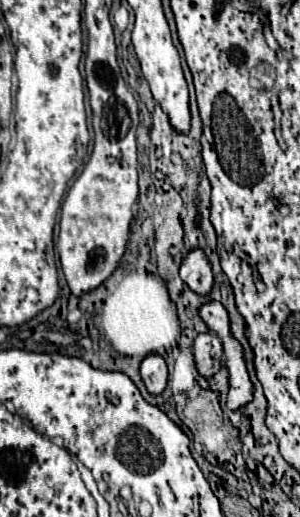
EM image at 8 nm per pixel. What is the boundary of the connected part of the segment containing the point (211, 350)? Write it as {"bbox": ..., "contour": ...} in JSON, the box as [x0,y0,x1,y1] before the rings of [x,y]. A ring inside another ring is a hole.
{"bbox":[193,334,223,378],"contour":[[[199,334],[193,342],[193,354],[199,374],[205,378],[213,376],[223,362],[223,346],[217,334]]]}

